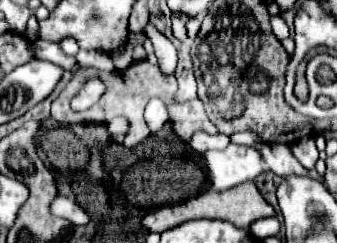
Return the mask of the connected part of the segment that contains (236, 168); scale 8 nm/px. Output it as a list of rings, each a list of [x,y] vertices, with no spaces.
[[[230,143],[222,151],[204,153],[210,171],[212,187],[218,191],[230,189],[244,181],[256,179],[264,171],[264,161],[258,149]]]

